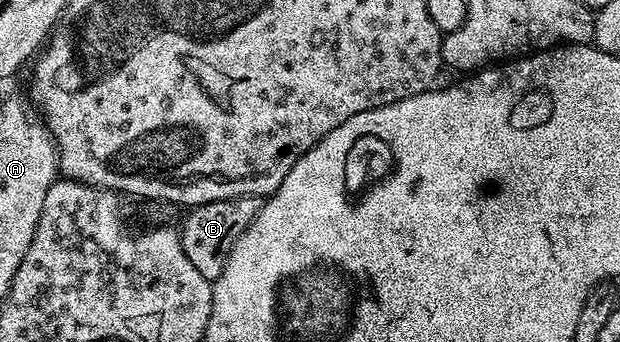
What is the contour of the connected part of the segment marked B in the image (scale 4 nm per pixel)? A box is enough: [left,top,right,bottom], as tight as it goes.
[179,196,264,280]

